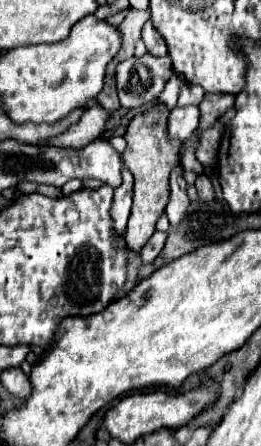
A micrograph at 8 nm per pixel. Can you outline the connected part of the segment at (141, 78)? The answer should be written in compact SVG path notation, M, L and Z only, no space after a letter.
M144 54L142 58L128 58L116 68L116 90L122 108L138 108L156 102L166 82L174 74L170 56L156 58Z

